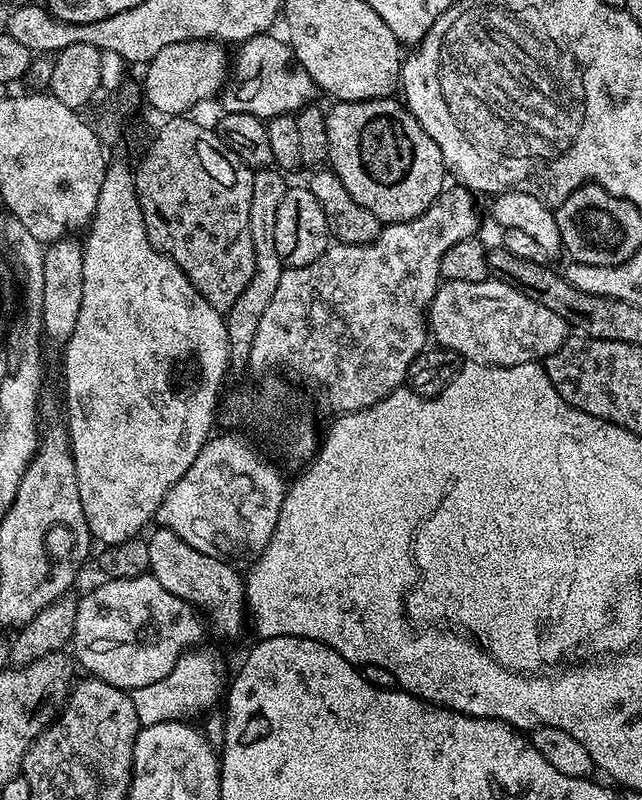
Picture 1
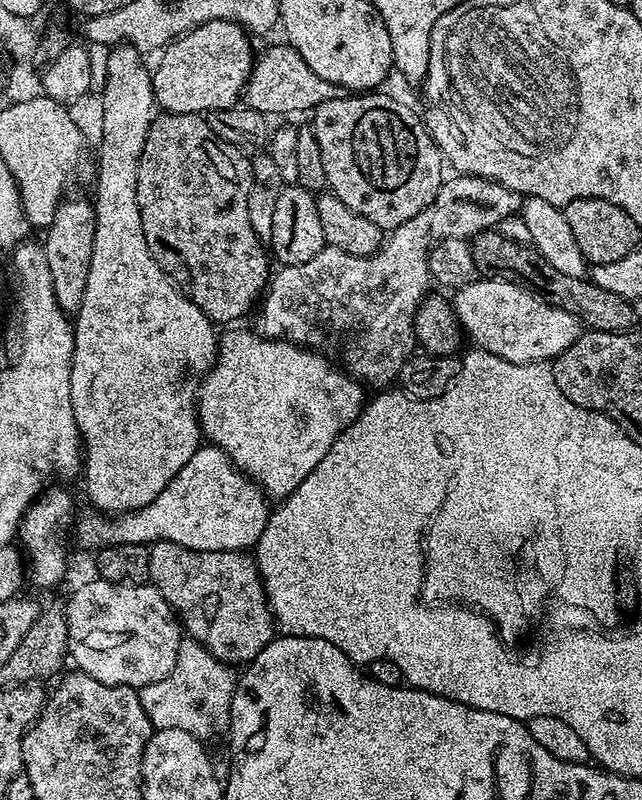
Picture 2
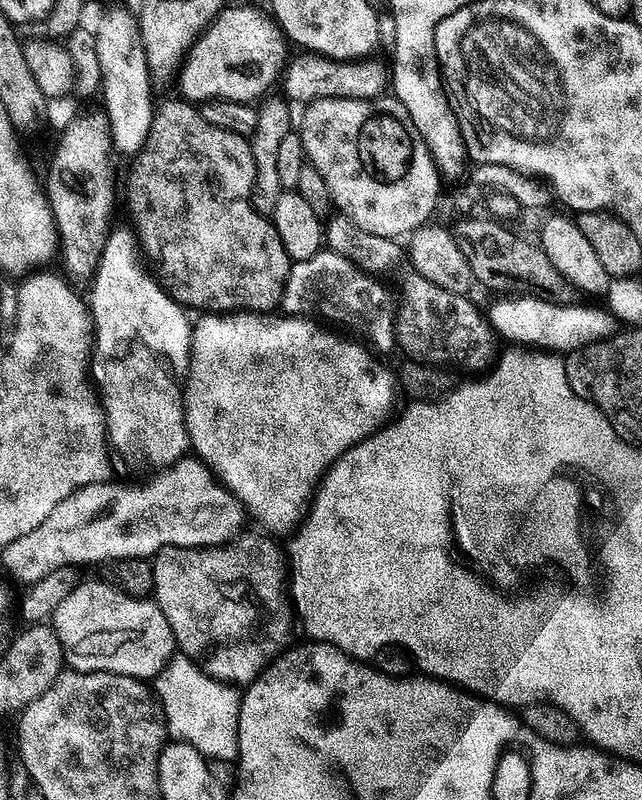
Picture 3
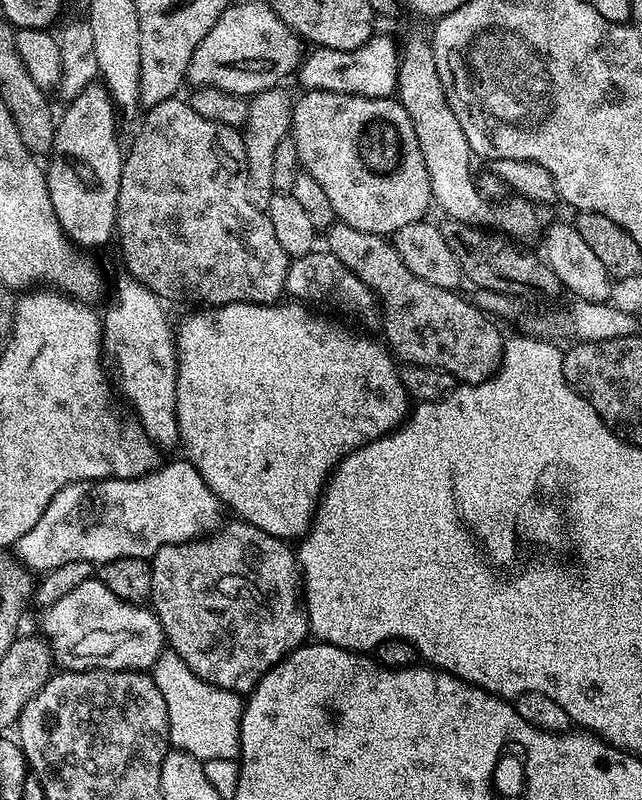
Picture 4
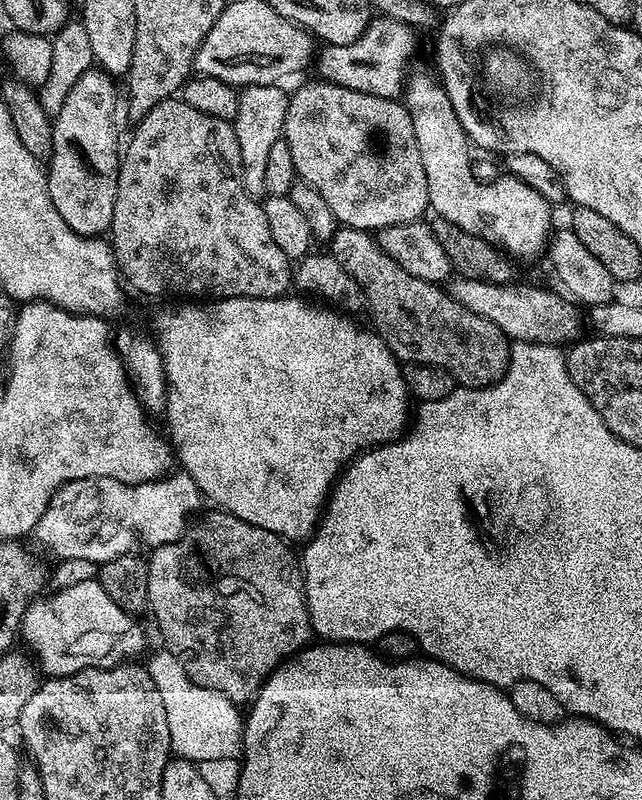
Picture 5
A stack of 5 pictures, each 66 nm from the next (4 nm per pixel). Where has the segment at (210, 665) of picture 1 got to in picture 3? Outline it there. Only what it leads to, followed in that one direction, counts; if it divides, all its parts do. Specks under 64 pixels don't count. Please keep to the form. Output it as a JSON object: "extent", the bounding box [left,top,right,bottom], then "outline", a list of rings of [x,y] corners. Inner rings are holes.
{"extent":[152,654,241,762],"outline":[[[176,654],[153,679],[152,690],[167,733],[173,739],[194,746],[208,760],[232,762],[237,759],[241,693],[235,685],[209,675],[198,662],[188,656]]]}

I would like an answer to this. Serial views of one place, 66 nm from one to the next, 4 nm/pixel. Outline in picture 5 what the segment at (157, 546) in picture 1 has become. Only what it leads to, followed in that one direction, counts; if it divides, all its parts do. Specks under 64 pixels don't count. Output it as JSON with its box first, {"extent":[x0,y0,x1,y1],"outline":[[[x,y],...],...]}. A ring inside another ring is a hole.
{"extent":[148,510,313,706],"outline":[[[212,510],[209,516],[193,523],[180,539],[151,549],[148,562],[148,606],[150,616],[156,619],[160,627],[160,636],[164,639],[163,647],[167,649],[185,668],[185,672],[200,687],[209,688],[224,695],[234,705],[244,706],[256,699],[260,687],[267,682],[268,675],[289,656],[296,655],[313,639],[312,619],[308,613],[308,601],[304,599],[304,573],[298,563],[298,556],[291,552],[289,545],[281,537],[270,530],[262,530],[262,526],[250,526],[250,522],[242,522],[242,518],[232,516],[223,510]]]}

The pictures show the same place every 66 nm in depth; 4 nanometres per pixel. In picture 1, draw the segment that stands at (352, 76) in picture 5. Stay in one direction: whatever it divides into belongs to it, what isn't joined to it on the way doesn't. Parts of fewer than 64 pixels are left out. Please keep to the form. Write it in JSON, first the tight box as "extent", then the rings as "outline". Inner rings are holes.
{"extent":[218,35,318,122],"outline":[[[272,35],[255,36],[243,41],[237,47],[240,49],[234,52],[228,79],[224,81],[224,87],[218,96],[218,100],[224,103],[224,106],[222,106],[224,112],[254,114],[259,120],[266,122],[271,116],[295,114],[300,109],[307,108],[309,104],[313,103],[315,96],[312,95],[317,95],[318,89],[310,78],[310,74],[306,74],[304,67],[296,61],[296,56],[292,53],[292,46],[287,39],[280,37],[279,40],[278,37]]]}

